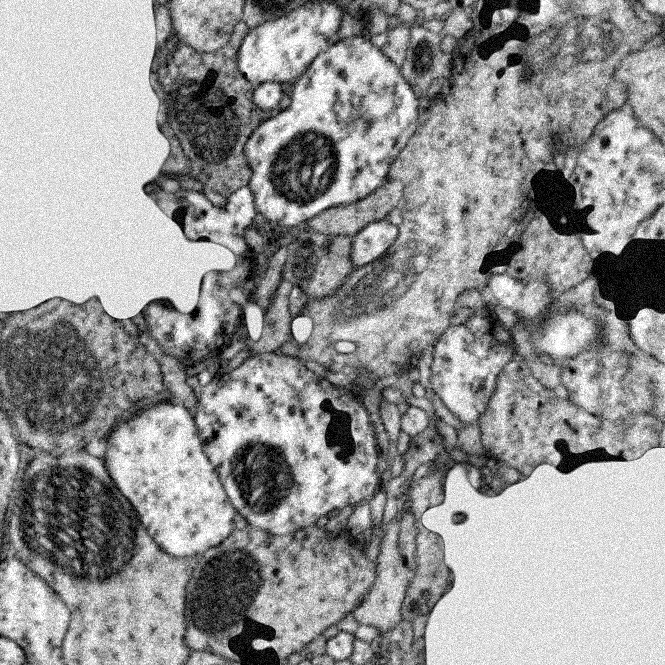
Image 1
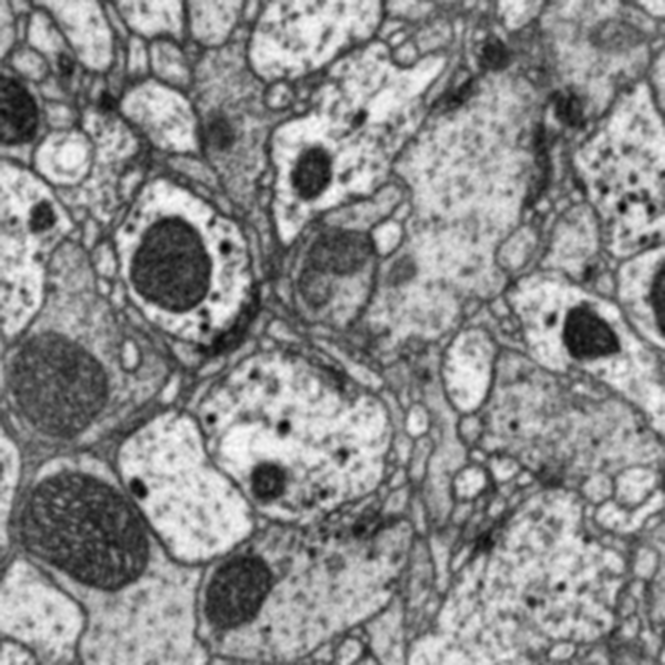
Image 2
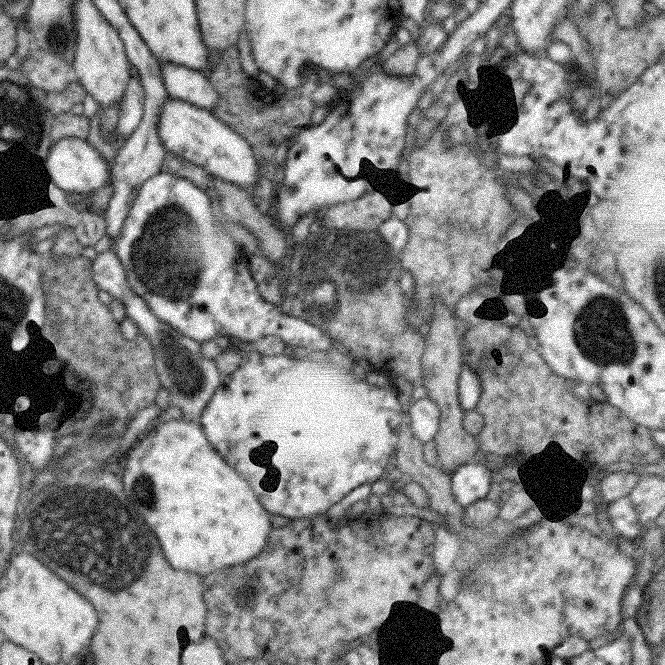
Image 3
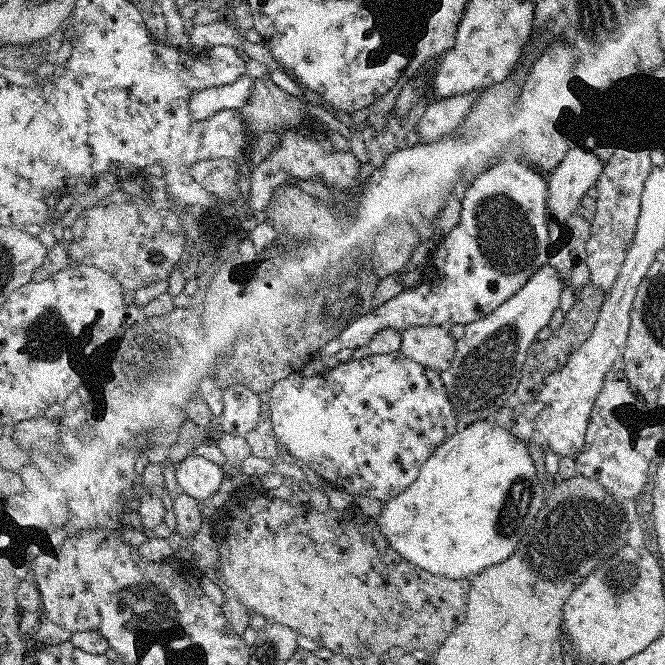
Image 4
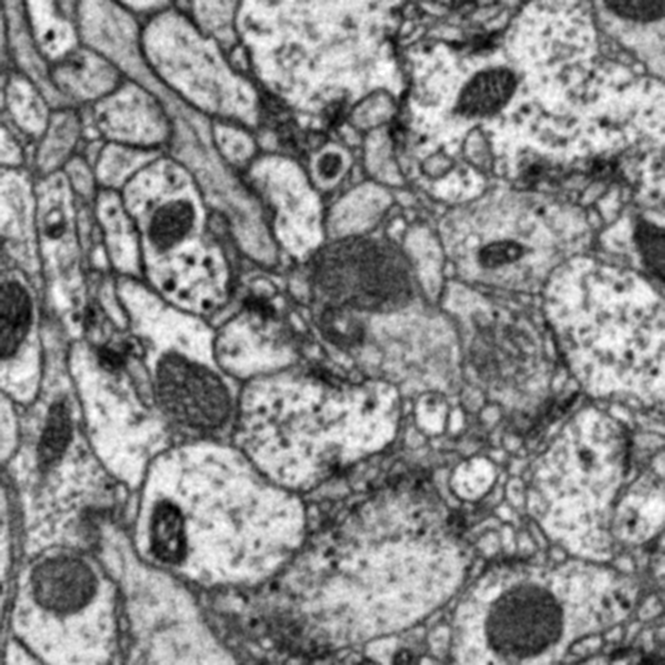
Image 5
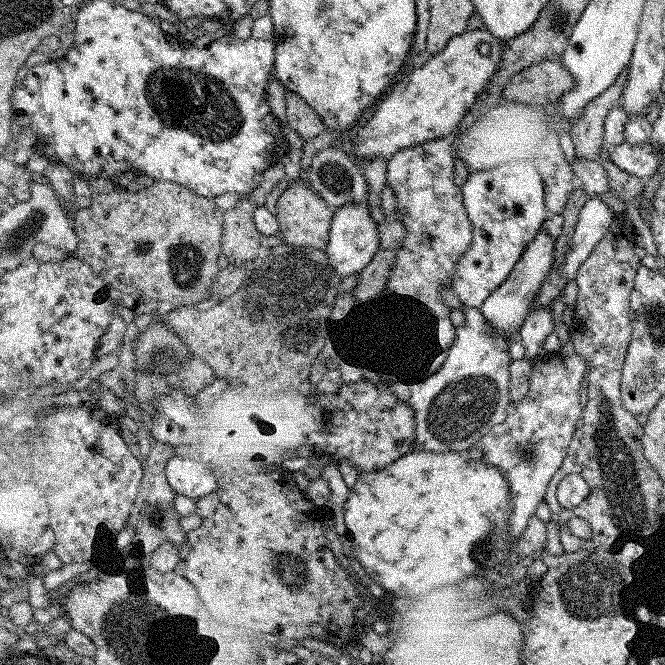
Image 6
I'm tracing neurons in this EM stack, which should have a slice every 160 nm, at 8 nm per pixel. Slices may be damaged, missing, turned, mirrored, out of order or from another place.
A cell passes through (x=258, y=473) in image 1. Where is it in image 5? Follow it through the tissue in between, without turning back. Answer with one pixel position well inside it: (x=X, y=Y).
(x=298, y=426)

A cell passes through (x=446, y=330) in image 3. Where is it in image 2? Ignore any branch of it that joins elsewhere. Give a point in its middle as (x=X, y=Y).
(x=449, y=454)

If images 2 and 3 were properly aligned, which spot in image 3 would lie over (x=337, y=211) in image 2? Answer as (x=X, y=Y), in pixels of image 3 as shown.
(x=337, y=211)

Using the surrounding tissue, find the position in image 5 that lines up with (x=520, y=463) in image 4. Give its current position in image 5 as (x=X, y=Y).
(x=150, y=468)

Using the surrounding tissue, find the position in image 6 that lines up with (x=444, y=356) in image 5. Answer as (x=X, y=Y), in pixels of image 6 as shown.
(x=220, y=356)

